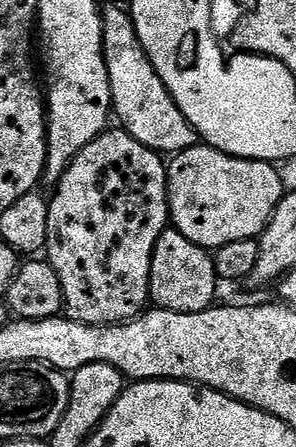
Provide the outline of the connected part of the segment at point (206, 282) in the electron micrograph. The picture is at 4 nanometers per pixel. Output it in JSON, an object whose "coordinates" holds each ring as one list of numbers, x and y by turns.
{"coordinates":[[170,226,160,234,152,254,150,271,150,300,157,307,173,312,202,312,215,303,214,291,220,287,218,275,214,273,211,253,196,242,184,238,177,228]]}

